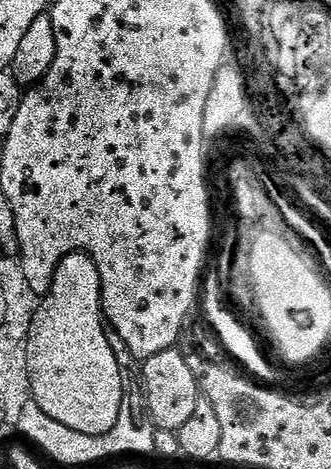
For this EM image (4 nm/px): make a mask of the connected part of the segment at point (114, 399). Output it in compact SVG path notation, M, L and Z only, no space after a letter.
M87 252L67 254L55 270L47 295L40 301L41 309L35 318L37 333L29 334L32 399L51 418L83 434L107 434L119 421L120 410L125 407L127 380L109 341L110 329L105 319L104 302L105 294L97 261Z

